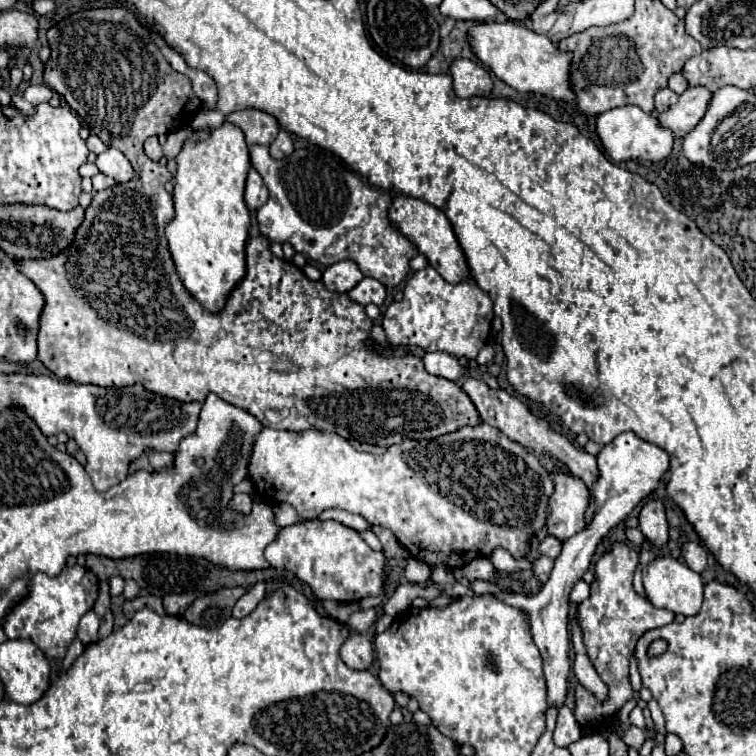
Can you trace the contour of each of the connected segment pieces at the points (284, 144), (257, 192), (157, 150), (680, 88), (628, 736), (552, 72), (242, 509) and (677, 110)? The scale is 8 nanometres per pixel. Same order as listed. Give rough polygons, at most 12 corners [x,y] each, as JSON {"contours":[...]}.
{"contours":[[[279,131],[269,151],[273,159],[293,153],[293,141],[287,131]],[[251,167],[245,187],[249,209],[261,209],[269,191],[261,175]],[[157,137],[145,141],[145,153],[153,161],[163,157]],[[681,73],[669,77],[669,89],[681,95],[689,85]],[[631,726],[622,739],[639,751],[646,739],[643,729]],[[513,21],[467,31],[509,87],[573,101],[569,53]],[[245,493],[233,495],[229,509],[251,513],[251,497]],[[691,87],[659,123],[689,133],[705,115],[709,89]]]}

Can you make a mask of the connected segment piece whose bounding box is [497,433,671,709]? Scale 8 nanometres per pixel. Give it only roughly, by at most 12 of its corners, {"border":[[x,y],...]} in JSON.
{"border":[[621,433],[597,455],[595,517],[563,543],[529,613],[547,705],[565,703],[569,591],[599,541],[659,487],[661,447]]}

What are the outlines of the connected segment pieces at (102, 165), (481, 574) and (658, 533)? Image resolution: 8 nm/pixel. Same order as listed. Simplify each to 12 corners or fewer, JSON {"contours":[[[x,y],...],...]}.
{"contours":[[[119,149],[99,153],[95,165],[117,183],[135,179],[133,165]],[[487,557],[463,567],[469,581],[493,581],[495,569]],[[649,501],[639,513],[645,539],[661,549],[669,525],[661,501]]]}

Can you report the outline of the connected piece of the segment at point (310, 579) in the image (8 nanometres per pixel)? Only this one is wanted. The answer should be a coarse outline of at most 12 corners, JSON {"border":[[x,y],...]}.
{"border":[[311,519],[267,545],[319,599],[387,591],[385,555],[355,529]]}

